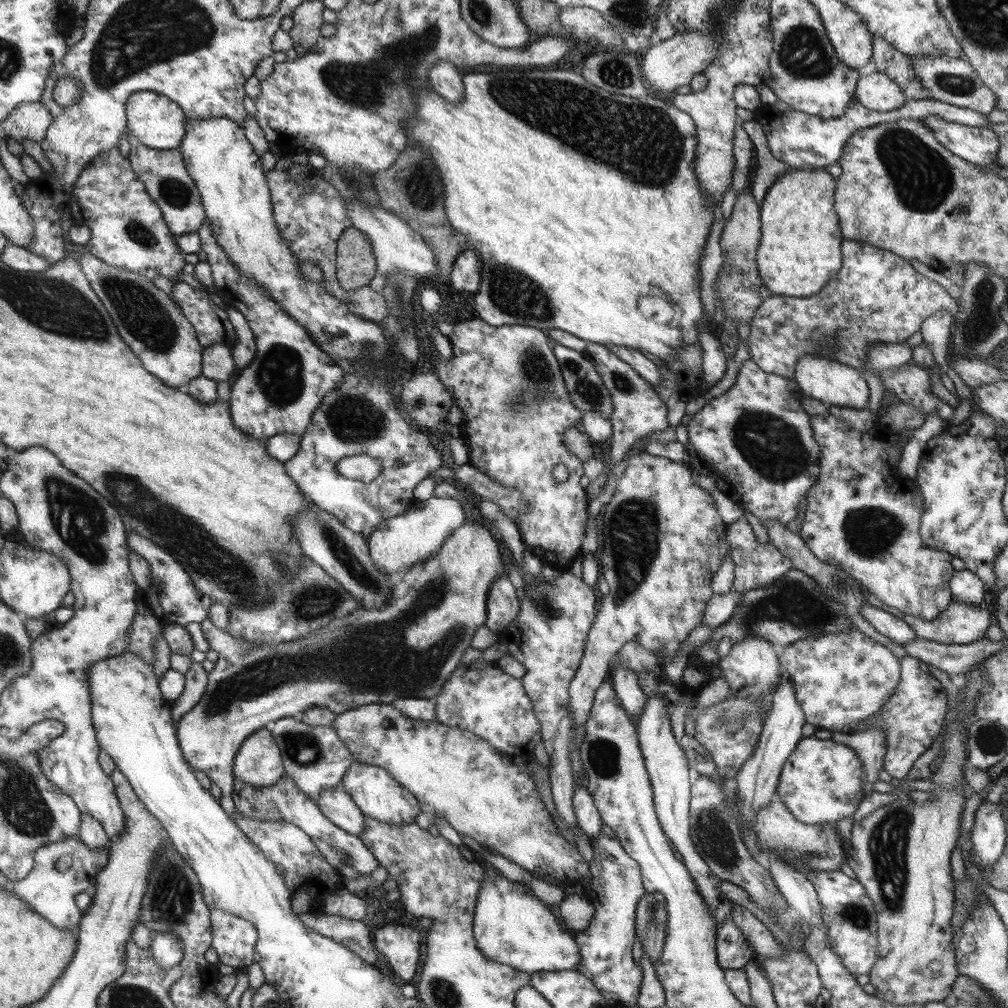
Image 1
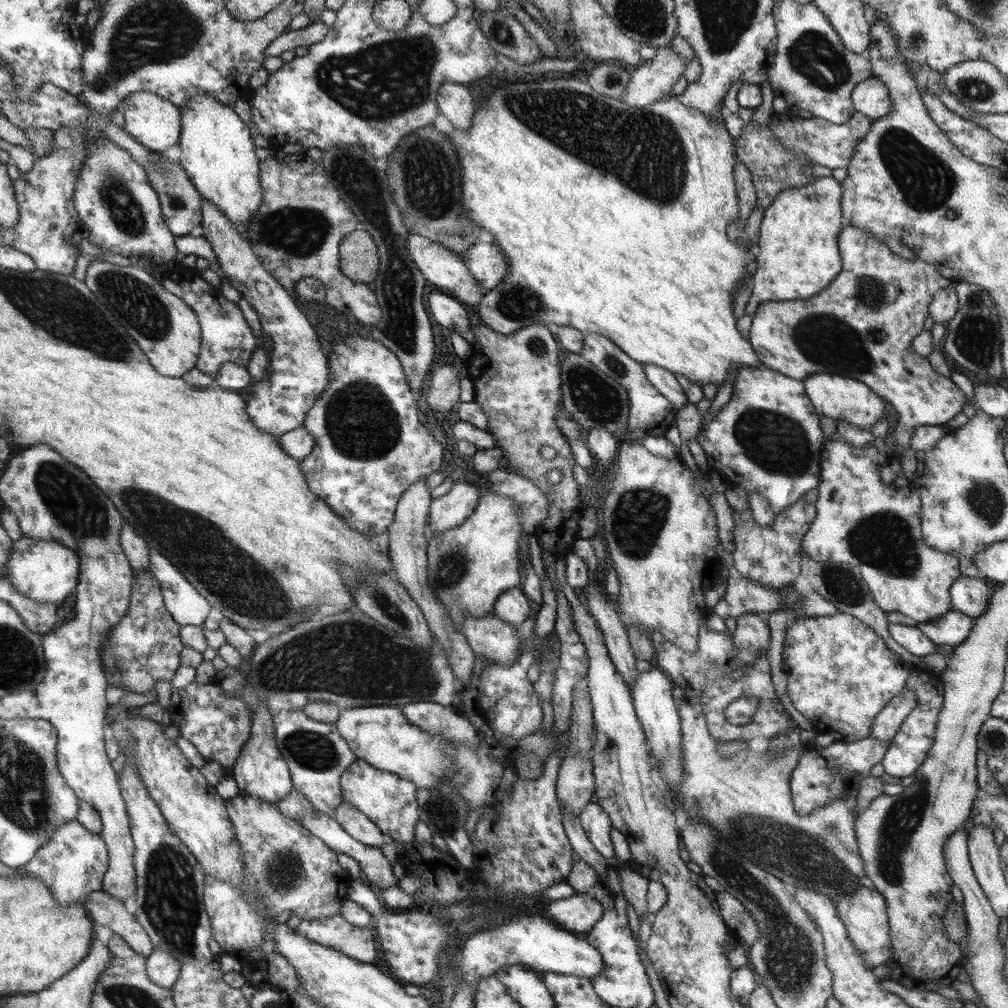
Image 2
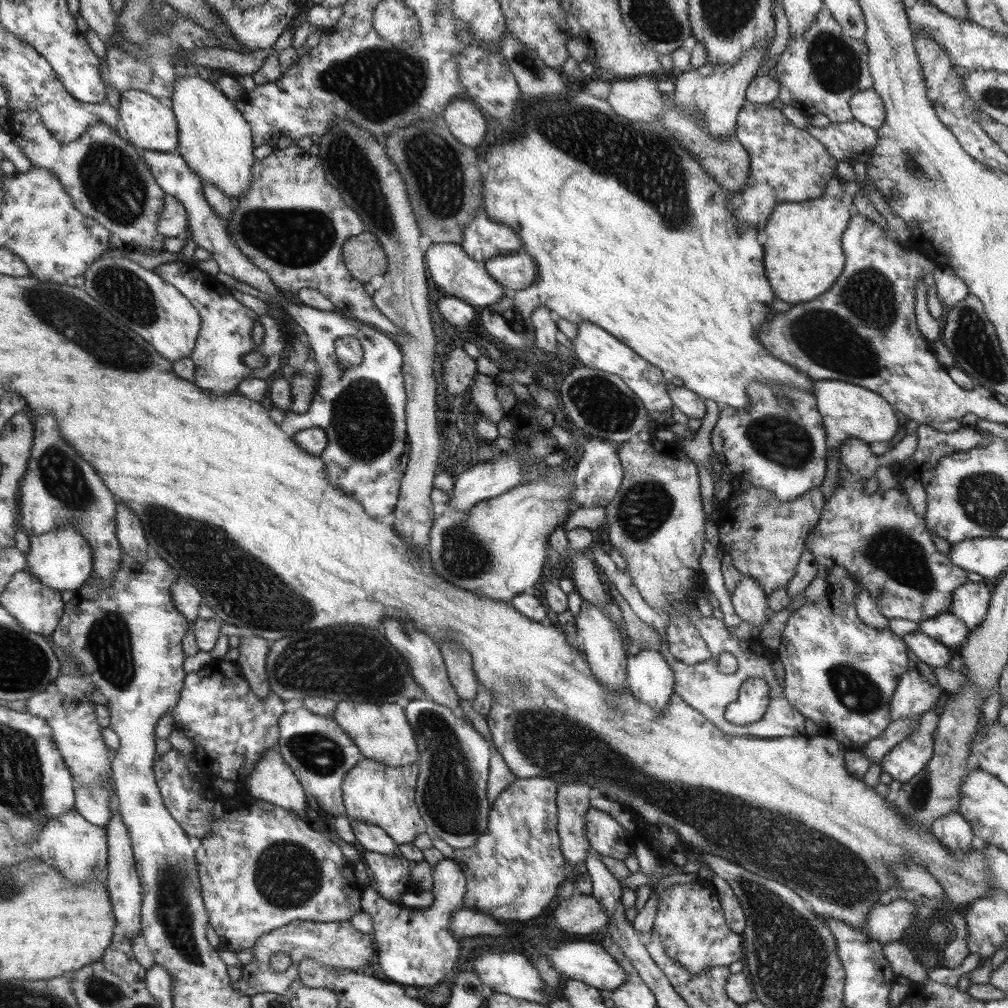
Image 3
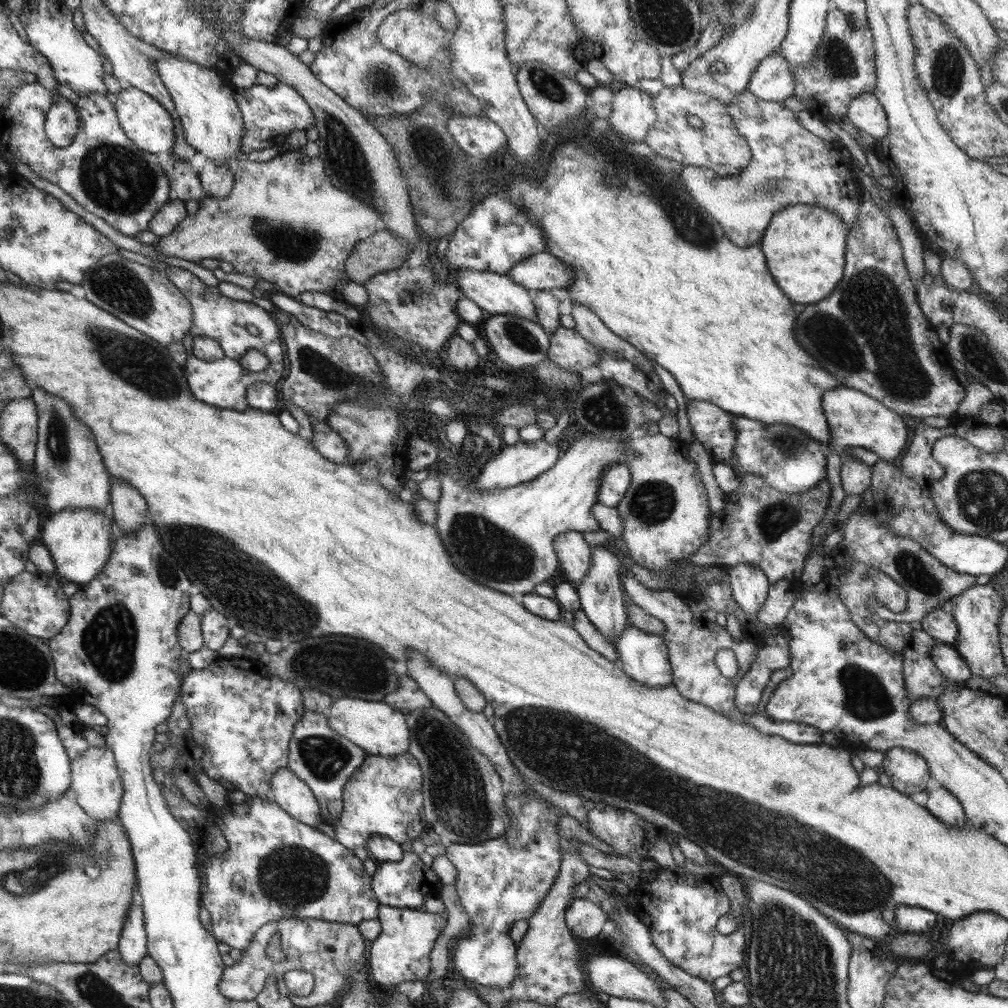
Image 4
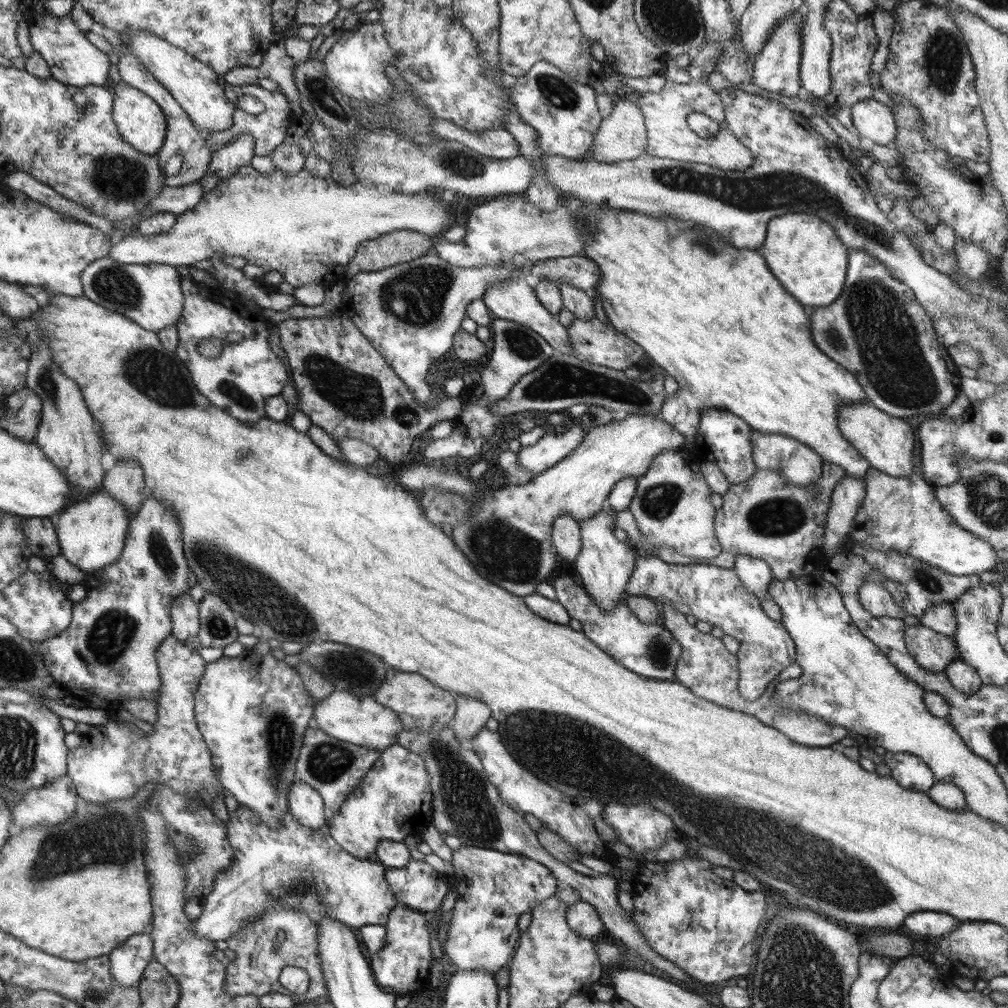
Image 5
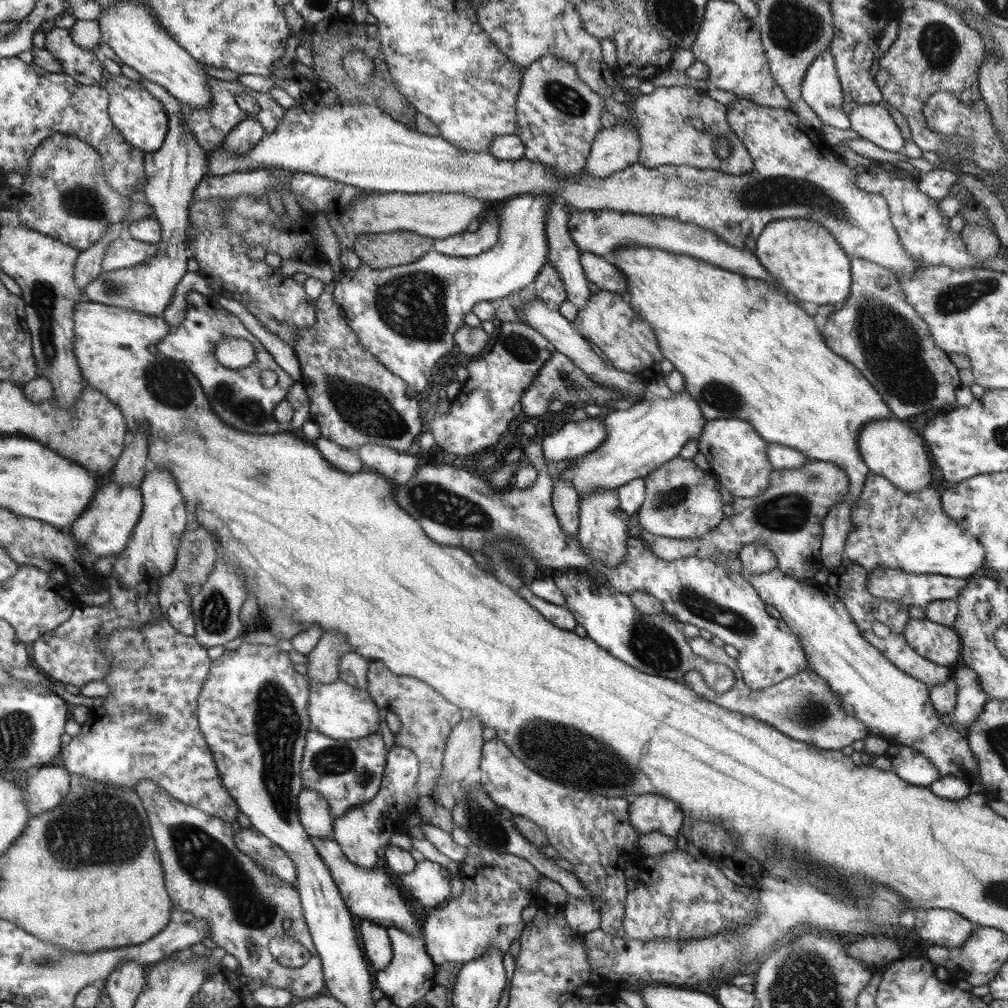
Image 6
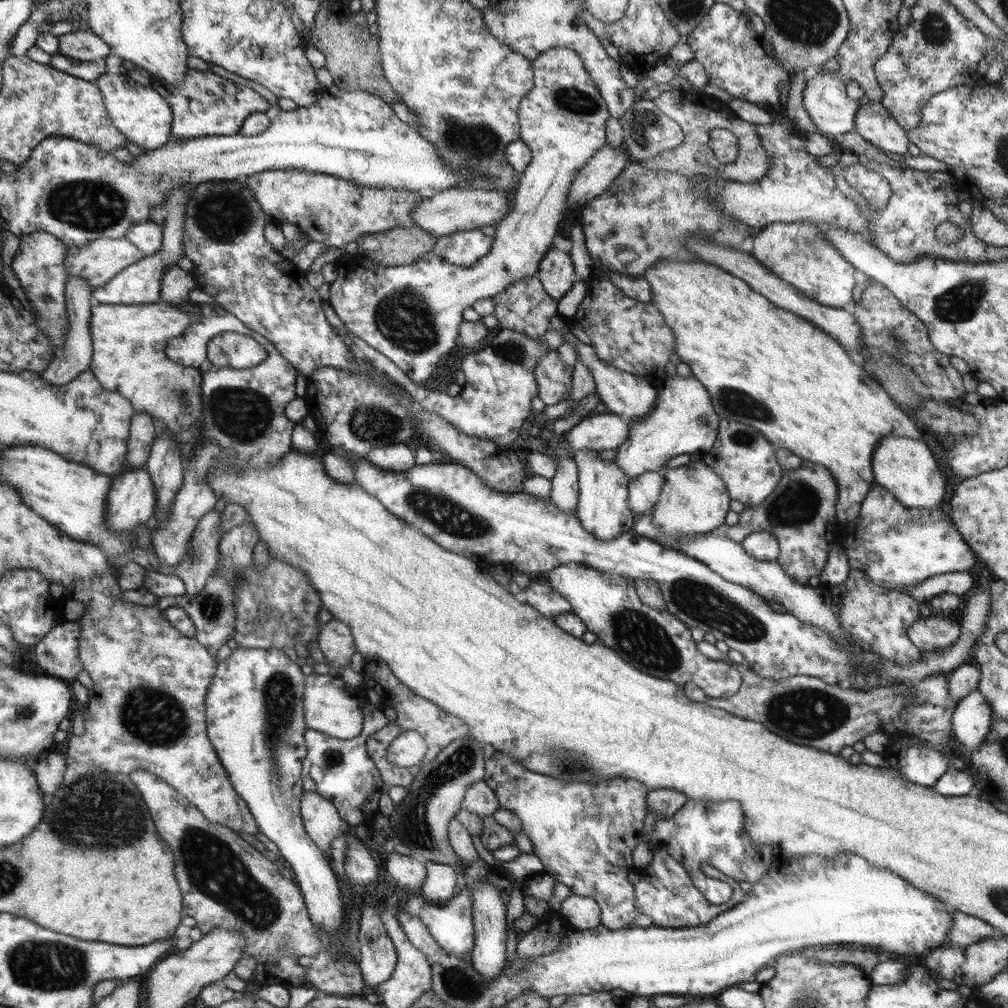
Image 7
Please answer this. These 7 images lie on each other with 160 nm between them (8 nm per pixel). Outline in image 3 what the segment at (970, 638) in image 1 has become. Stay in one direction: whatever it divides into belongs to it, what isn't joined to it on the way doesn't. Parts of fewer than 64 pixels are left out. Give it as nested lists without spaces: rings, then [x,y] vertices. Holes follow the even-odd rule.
[[[948,611],[919,622],[918,630],[948,647],[963,645],[969,635],[967,624]]]

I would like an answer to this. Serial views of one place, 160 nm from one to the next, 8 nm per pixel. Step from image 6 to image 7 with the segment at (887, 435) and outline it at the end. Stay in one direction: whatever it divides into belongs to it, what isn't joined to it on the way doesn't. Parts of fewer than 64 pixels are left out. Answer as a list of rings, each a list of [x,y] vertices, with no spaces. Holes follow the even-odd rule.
[[[898,435],[884,436],[876,445],[872,458],[871,467],[875,482],[889,490],[906,508],[941,509],[942,504],[946,502],[944,495],[946,494],[946,478],[938,470],[936,458],[928,449],[926,442]]]

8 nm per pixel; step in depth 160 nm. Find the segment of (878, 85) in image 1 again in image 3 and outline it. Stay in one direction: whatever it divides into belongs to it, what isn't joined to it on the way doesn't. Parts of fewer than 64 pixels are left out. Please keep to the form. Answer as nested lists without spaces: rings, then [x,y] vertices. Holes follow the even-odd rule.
[[[873,88],[860,90],[850,98],[853,118],[866,126],[880,128],[885,121],[885,106],[880,95]]]

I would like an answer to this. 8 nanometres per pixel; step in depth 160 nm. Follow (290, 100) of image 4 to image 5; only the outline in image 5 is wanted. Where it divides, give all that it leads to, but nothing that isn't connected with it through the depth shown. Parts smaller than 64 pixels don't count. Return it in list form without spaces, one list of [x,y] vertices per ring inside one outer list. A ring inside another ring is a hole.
[[[228,83],[224,85],[224,92],[229,101],[233,101],[237,104],[238,98],[242,94],[250,94],[250,96],[256,96],[258,100],[264,103],[265,110],[259,114],[249,114],[242,110],[242,108],[235,107],[234,123],[226,131],[220,132],[210,132],[204,134],[207,146],[211,147],[212,150],[217,150],[218,148],[230,144],[233,142],[237,136],[242,136],[244,134],[249,134],[255,137],[255,152],[260,156],[271,156],[275,152],[275,148],[279,147],[284,140],[286,140],[286,129],[288,127],[288,122],[294,120],[294,109],[291,107],[291,101],[288,97],[280,90],[270,92],[263,86],[256,86],[254,84],[245,84],[244,86],[234,86]]]

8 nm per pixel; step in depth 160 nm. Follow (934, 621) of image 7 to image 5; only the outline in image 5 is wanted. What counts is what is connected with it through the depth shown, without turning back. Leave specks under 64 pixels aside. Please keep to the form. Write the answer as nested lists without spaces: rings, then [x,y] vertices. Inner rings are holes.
[[[922,624],[911,625],[905,628],[905,645],[908,652],[917,660],[924,669],[933,672],[944,671],[947,664],[959,658],[952,636],[938,634]]]

